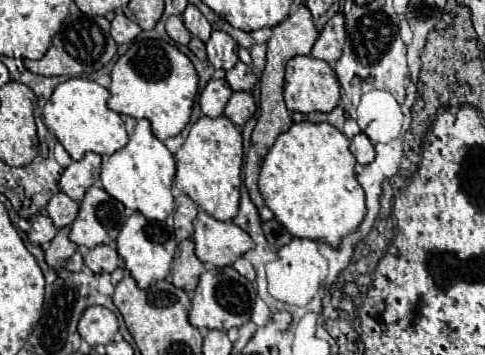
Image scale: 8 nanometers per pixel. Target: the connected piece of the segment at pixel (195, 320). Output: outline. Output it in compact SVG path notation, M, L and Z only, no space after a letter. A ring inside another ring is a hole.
M232 266L224 268L212 268L206 270L200 276L198 288L192 296L192 308L190 308L190 324L196 328L208 328L208 330L230 330L232 326L242 326L250 320L252 314L252 300L248 292L248 280L240 276Z

